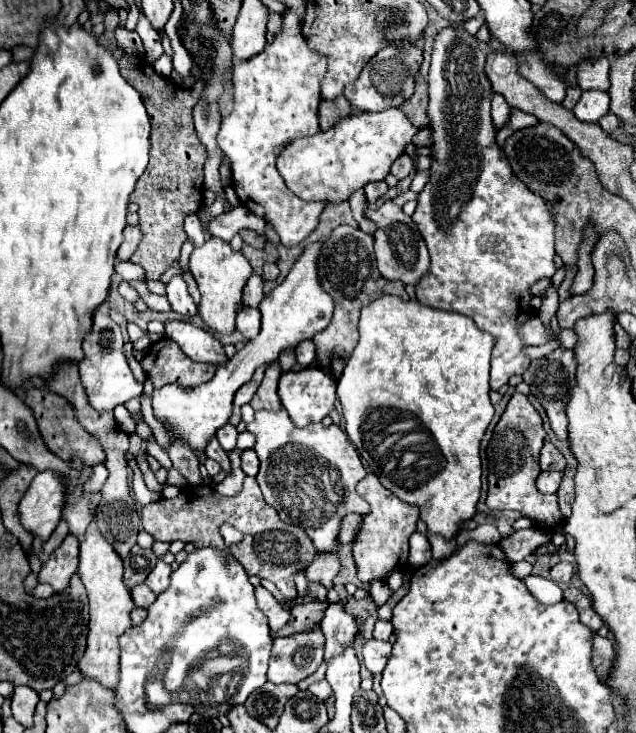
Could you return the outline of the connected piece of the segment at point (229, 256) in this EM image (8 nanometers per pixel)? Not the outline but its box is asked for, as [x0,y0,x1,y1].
[189,237,253,333]

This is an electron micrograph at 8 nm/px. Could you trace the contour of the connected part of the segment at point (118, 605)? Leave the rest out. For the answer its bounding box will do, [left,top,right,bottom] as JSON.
[77,517,133,689]

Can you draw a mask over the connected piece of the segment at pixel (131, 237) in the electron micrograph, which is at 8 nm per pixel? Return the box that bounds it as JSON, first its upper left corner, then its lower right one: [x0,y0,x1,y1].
[117,225,143,261]

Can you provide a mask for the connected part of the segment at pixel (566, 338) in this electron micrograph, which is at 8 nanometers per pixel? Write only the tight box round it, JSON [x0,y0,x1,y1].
[559,329,579,349]

